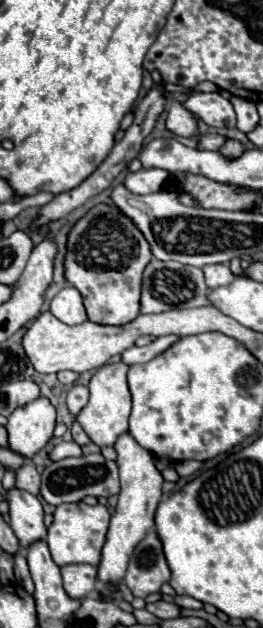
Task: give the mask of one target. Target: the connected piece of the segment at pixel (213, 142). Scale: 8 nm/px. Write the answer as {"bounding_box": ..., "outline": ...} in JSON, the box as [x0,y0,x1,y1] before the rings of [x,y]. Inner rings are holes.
{"bounding_box":[198,133,228,151],"outline":[[[212,133],[212,135],[202,135],[198,139],[198,149],[208,149],[208,151],[218,151],[224,143],[228,141],[228,137]]]}

